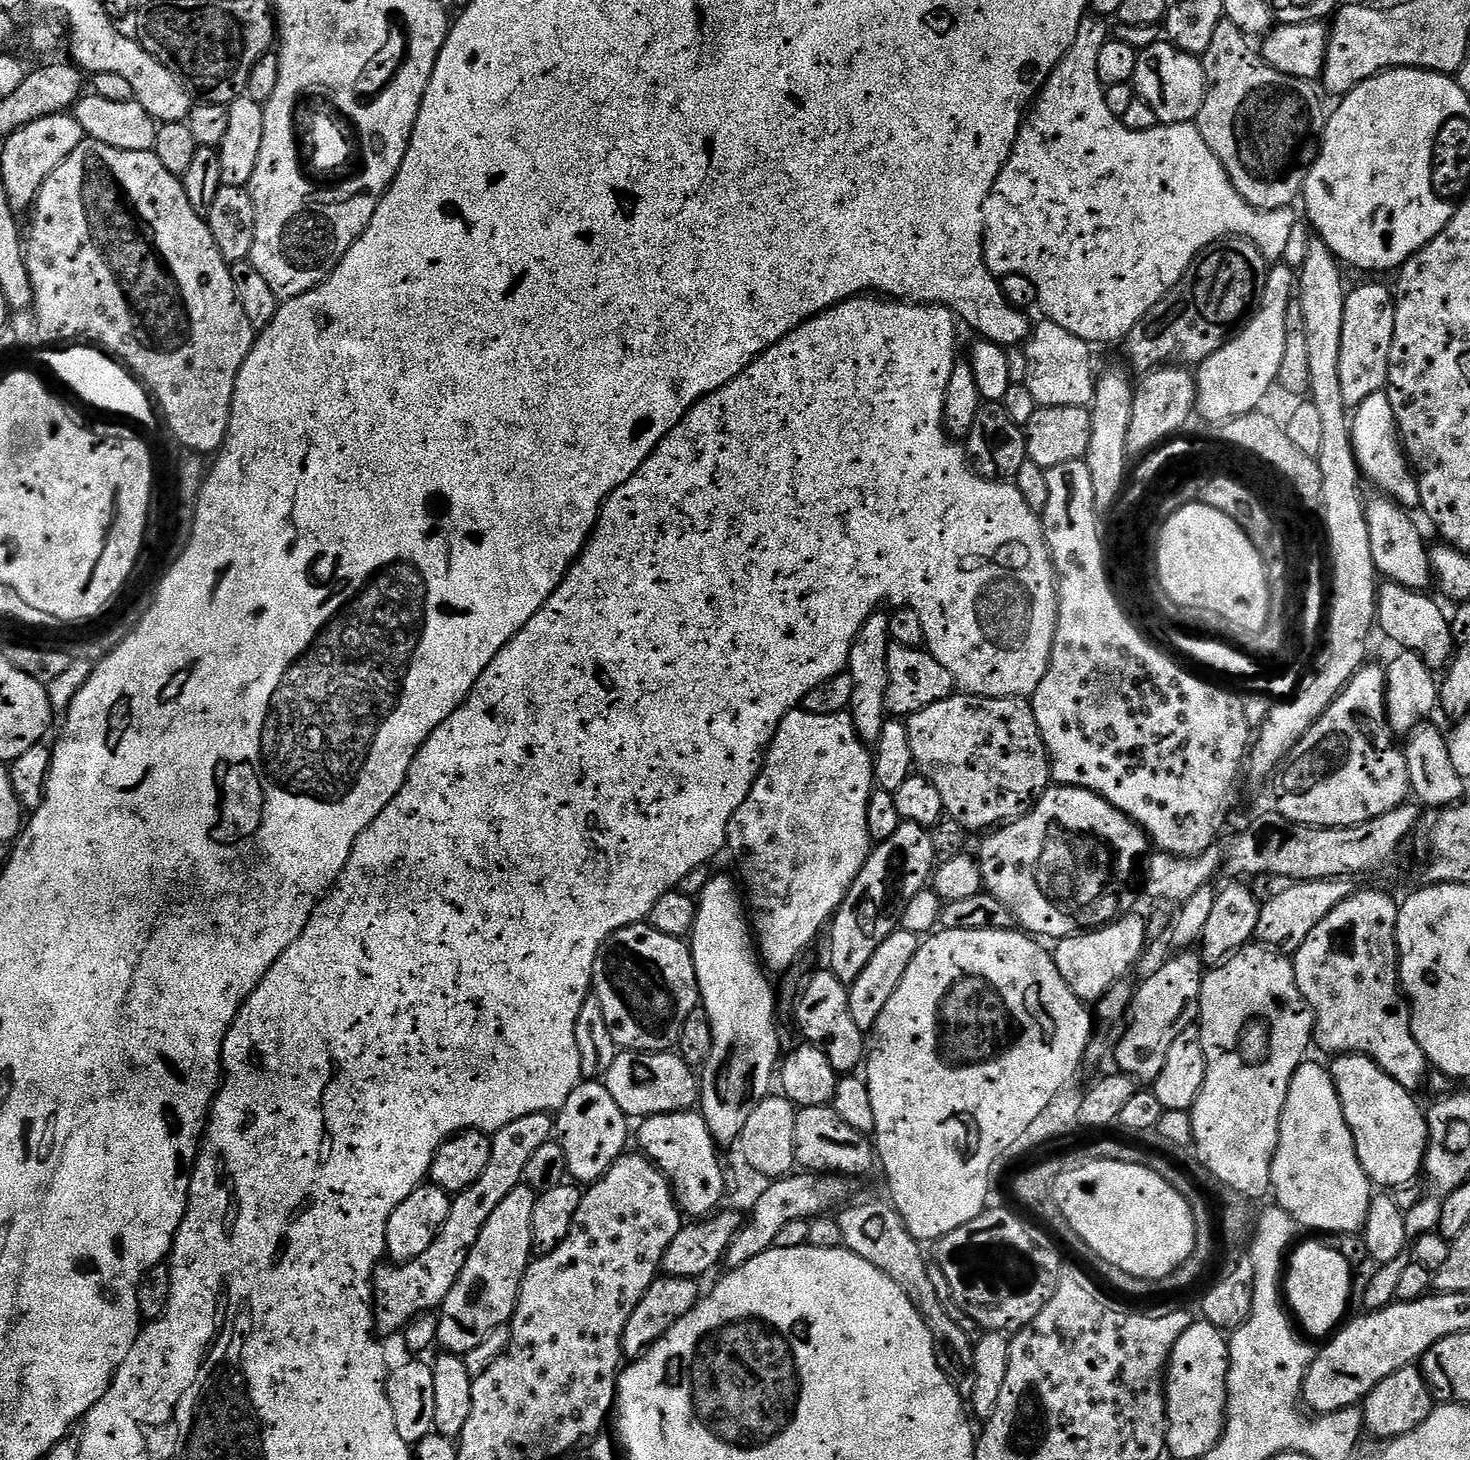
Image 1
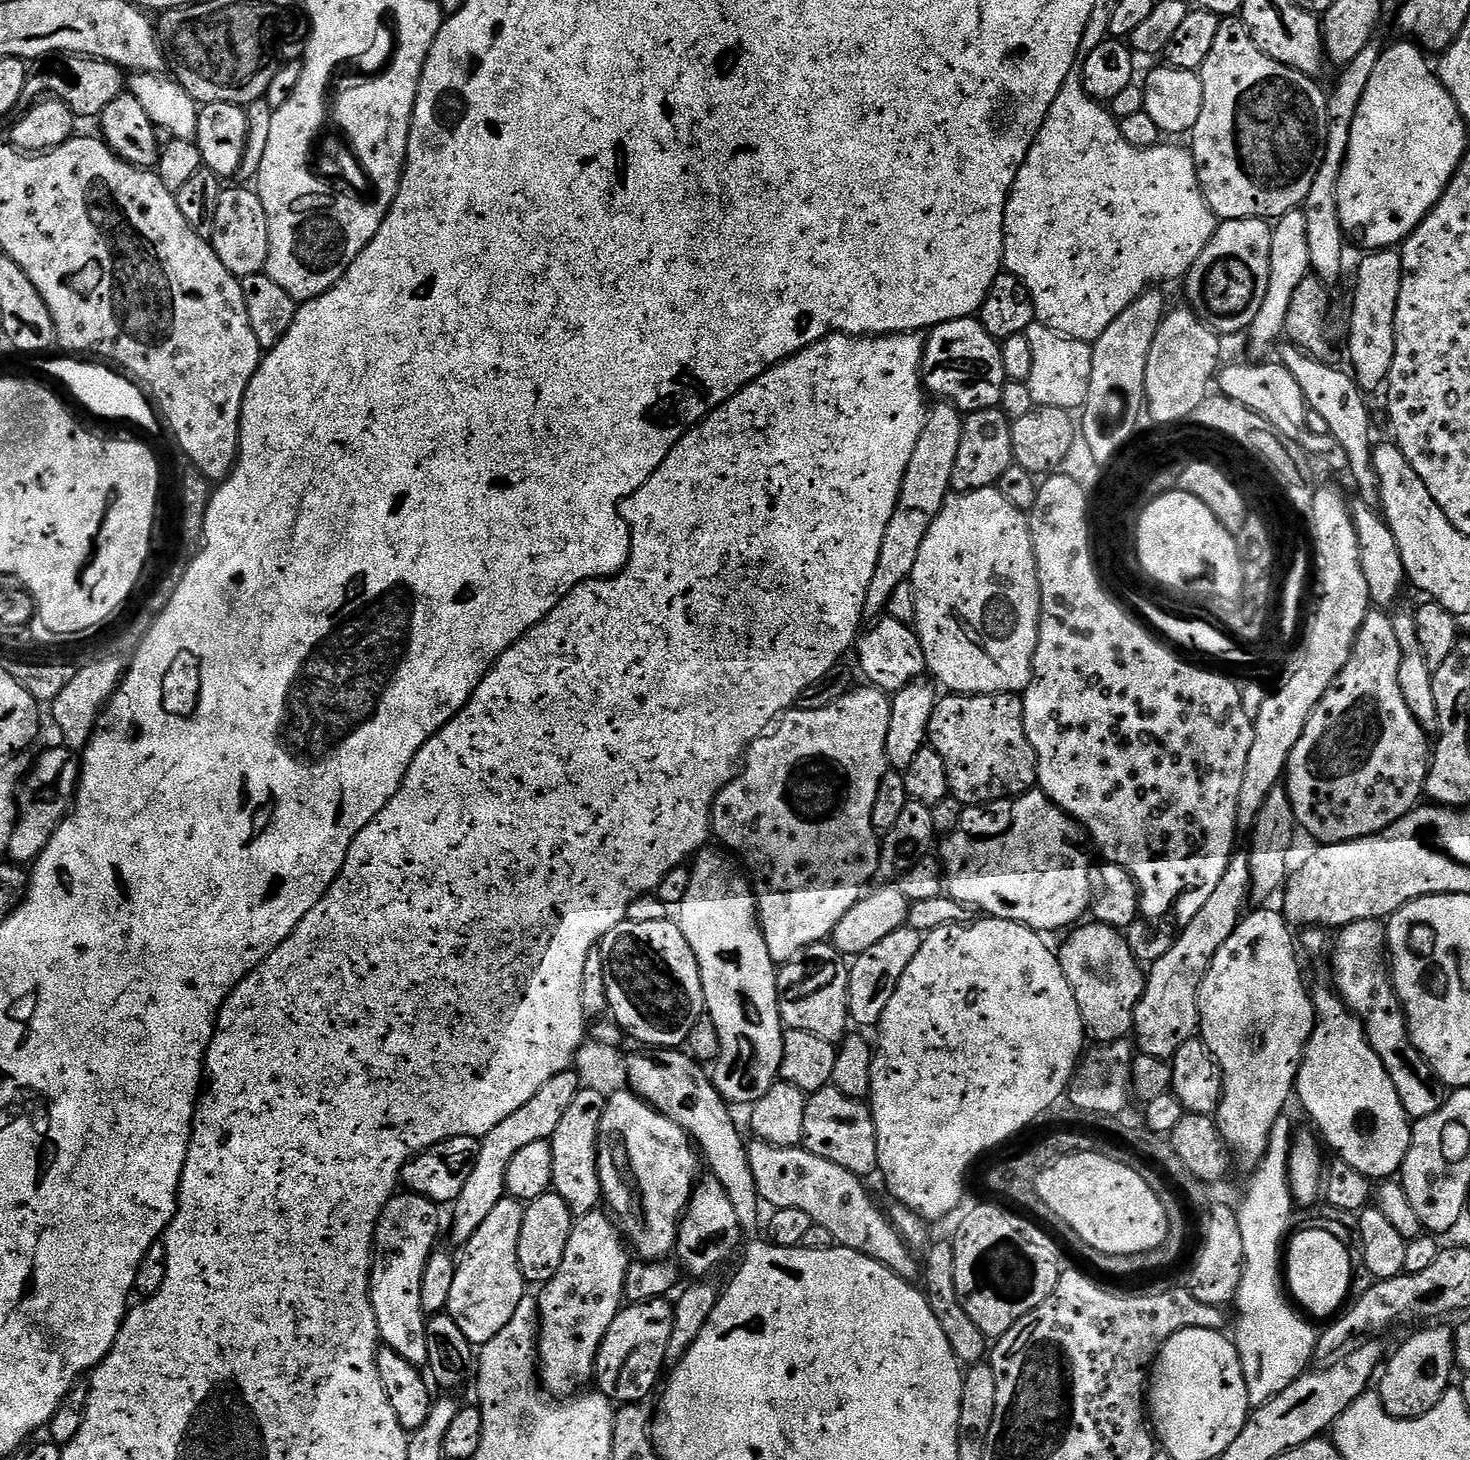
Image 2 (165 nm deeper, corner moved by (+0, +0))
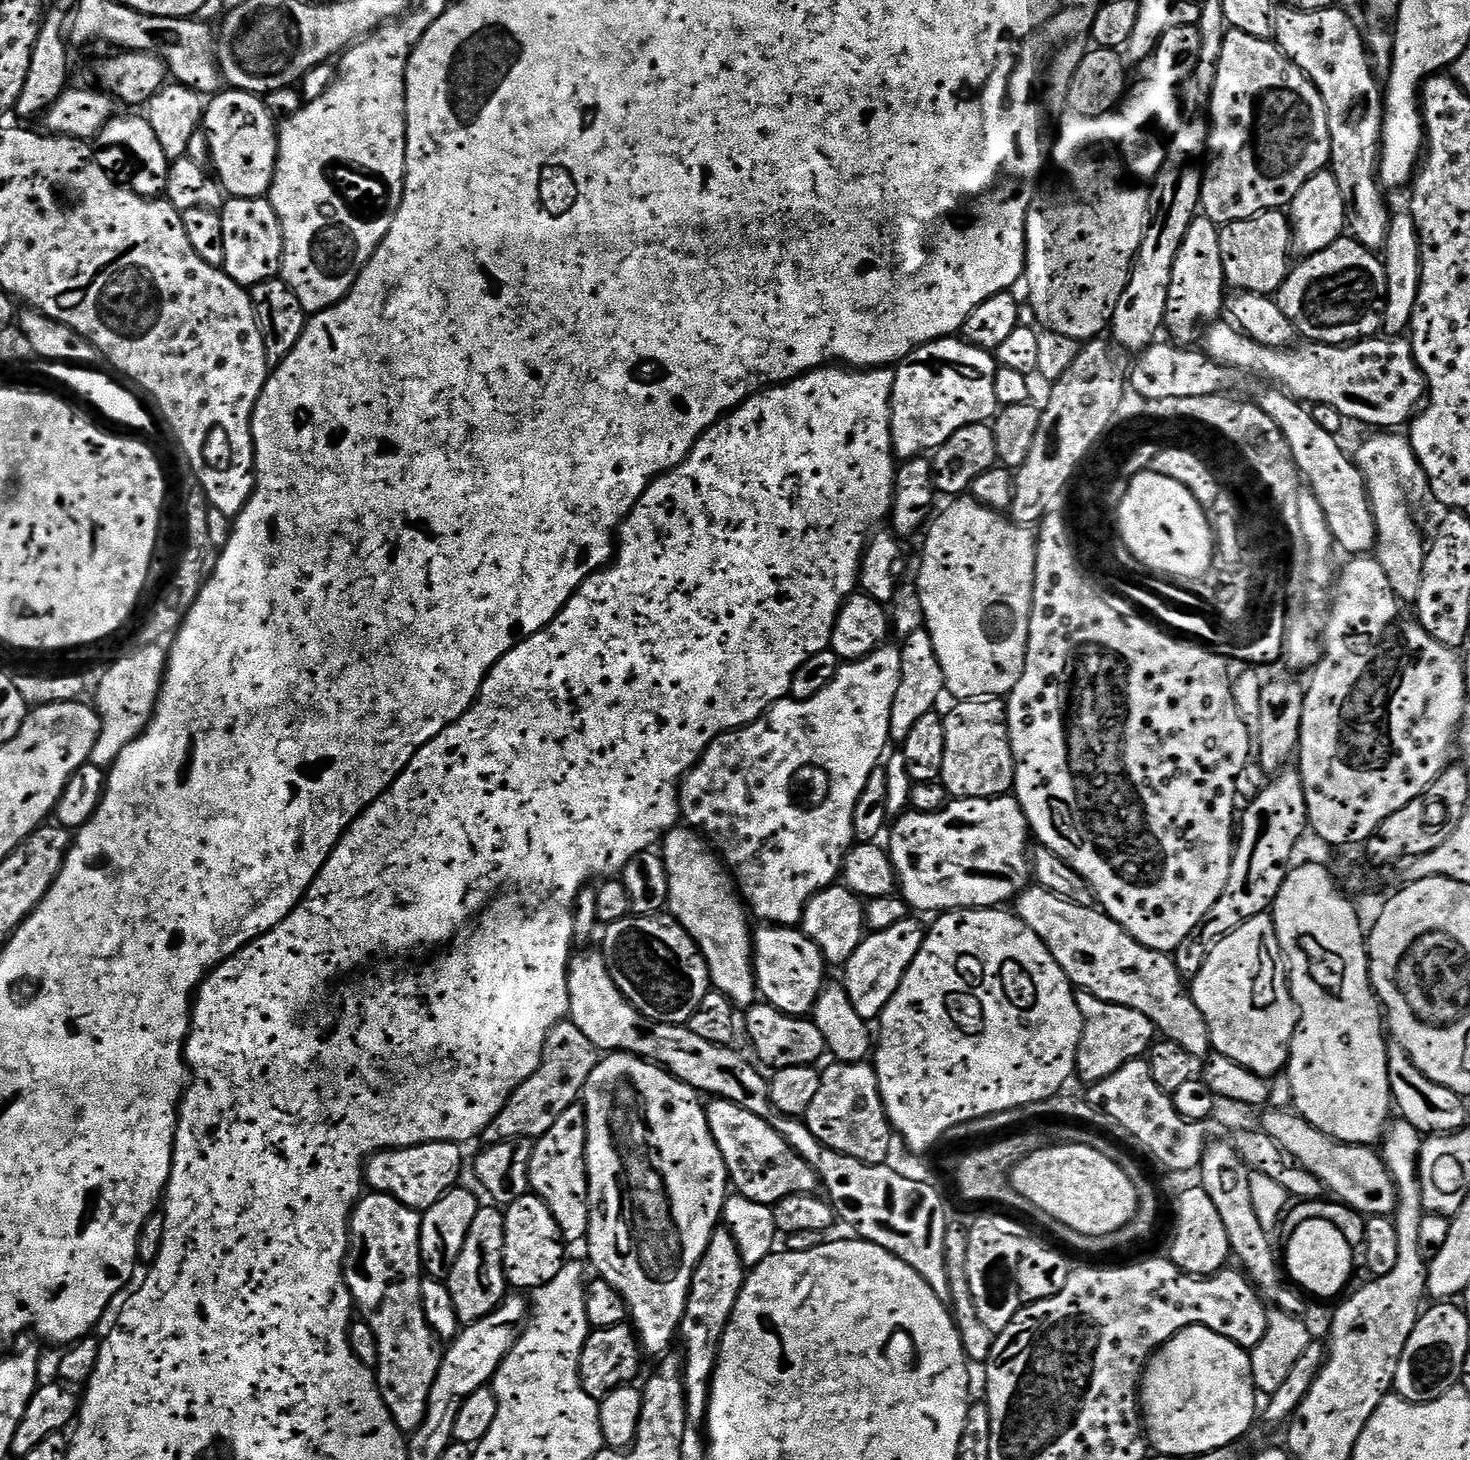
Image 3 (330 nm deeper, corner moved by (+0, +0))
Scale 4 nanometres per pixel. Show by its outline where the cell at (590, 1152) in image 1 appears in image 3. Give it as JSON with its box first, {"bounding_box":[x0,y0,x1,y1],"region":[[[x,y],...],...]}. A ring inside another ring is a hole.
{"bounding_box":[528,1103,588,1245],"region":[[[583,1103],[572,1104],[532,1145],[528,1187],[540,1198],[554,1216],[561,1236],[569,1245],[585,1239],[588,1234],[587,1192],[587,1118]]]}

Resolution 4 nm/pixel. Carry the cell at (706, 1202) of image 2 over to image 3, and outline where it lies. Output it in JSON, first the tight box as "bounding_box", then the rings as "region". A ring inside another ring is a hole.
{"bounding_box":[678,1226,746,1425],"region":[[[720,1226],[710,1238],[706,1252],[696,1264],[688,1287],[688,1301],[684,1304],[678,1340],[684,1343],[684,1393],[689,1425],[703,1425],[708,1415],[708,1390],[712,1371],[716,1369],[716,1353],[720,1351],[720,1339],[728,1325],[730,1314],[738,1302],[738,1294],[744,1285],[746,1265],[740,1258],[735,1240],[724,1226]]]}

